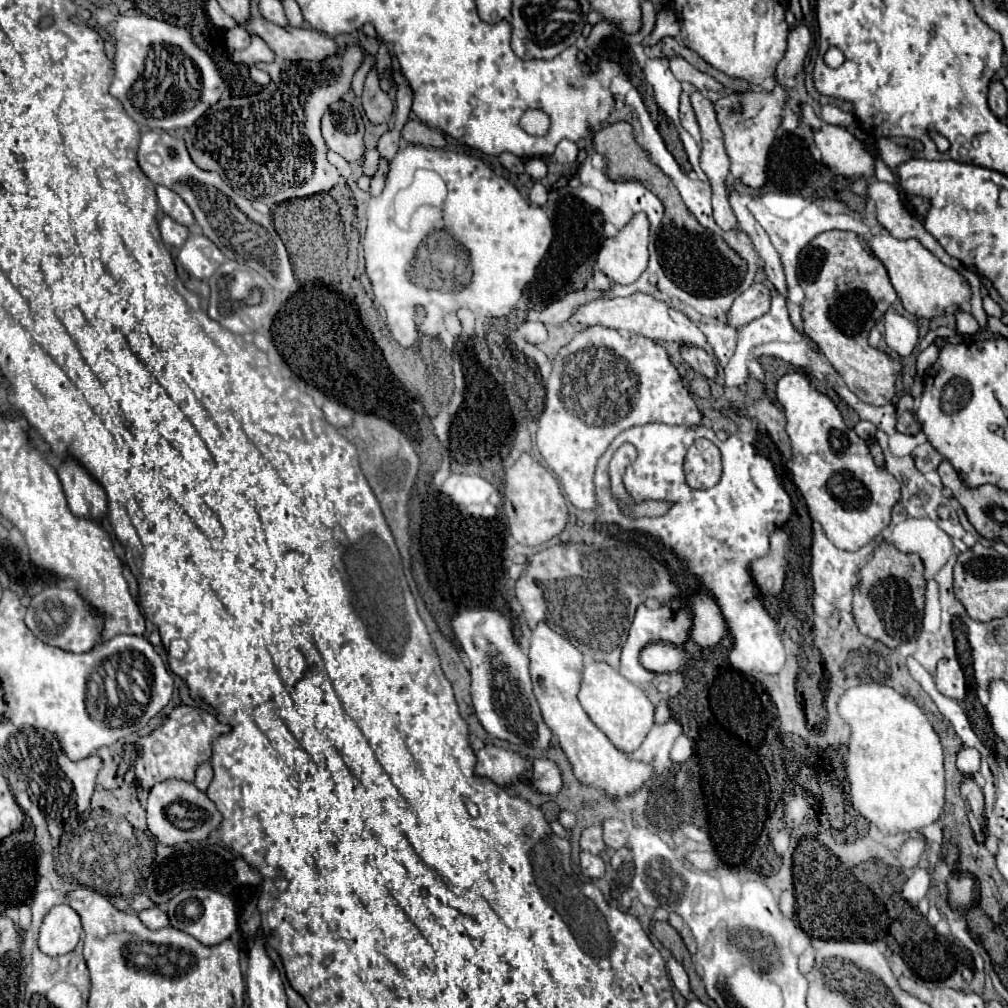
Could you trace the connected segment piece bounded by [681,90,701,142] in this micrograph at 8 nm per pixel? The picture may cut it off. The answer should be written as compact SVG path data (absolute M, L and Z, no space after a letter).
M687 90L681 94L681 124L697 142L701 142L701 132L697 130L697 118L693 114L693 106L689 102L689 92Z

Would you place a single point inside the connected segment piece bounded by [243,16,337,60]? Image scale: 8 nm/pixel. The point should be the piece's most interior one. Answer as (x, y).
(288, 42)

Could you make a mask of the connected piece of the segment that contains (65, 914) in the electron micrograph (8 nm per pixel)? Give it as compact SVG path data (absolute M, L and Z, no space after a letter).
M55 906L45 916L39 934L39 948L47 956L61 956L71 952L81 940L81 918L67 906Z

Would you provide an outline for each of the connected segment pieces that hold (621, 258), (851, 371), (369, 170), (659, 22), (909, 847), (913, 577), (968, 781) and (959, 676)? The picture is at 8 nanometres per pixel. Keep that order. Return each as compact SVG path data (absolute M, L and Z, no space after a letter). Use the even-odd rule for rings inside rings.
M635 214L629 224L625 224L617 236L605 238L599 256L597 268L605 272L613 282L631 284L647 268L649 260L649 220L645 214Z
M829 230L819 234L815 240L809 242L809 246L805 246L805 250L799 256L799 280L809 284L809 292L805 290L803 304L803 328L807 336L819 346L819 350L825 354L831 366L843 376L845 384L851 392L859 396L859 400L875 406L891 402L895 396L895 376L901 372L901 364L889 358L885 352L871 348L867 344L867 334L871 326L875 326L885 316L887 308L897 300L897 294L893 284L889 282L885 266L873 254L867 240L855 232L845 230ZM815 290L825 298L813 298L811 292Z
M369 148L367 154L365 154L365 168L363 168L363 174L373 176L375 170L377 170L377 162L379 162L379 150L377 150L377 148Z
M663 10L663 12L659 12L659 16L655 20L655 28L645 44L653 44L653 42L661 40L663 36L679 36L679 34L681 34L681 22L679 22L677 14L671 10Z
M907 838L899 850L899 862L903 864L903 868L915 868L923 850L925 850L923 838Z
M881 542L873 558L859 570L859 586L853 594L853 618L859 632L889 648L915 640L921 634L925 586L925 566L919 554L905 554L893 544Z
M963 776L963 782L961 782L961 796L967 804L967 810L969 810L969 822L971 822L971 828L977 836L979 842L983 842L983 826L985 826L985 818L983 818L983 792L981 788L977 786L977 782L969 776Z
M957 658L941 660L941 662L937 664L935 684L937 684L937 690L939 690L941 694L945 694L947 698L965 700L967 686L965 686L965 676L963 676L963 670L961 670Z

